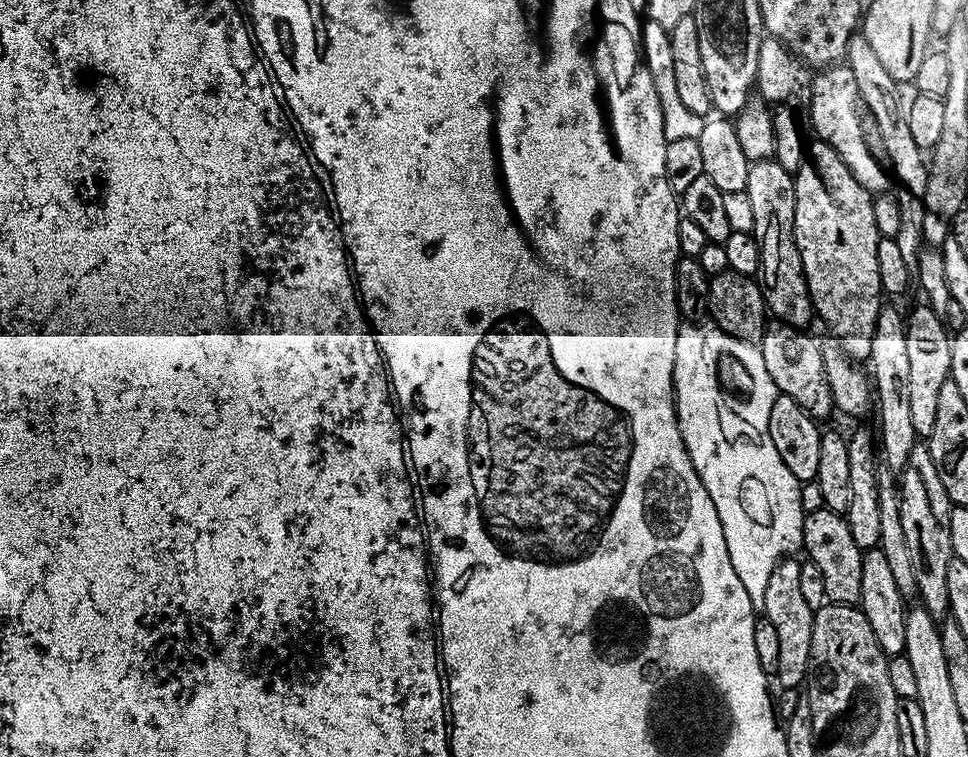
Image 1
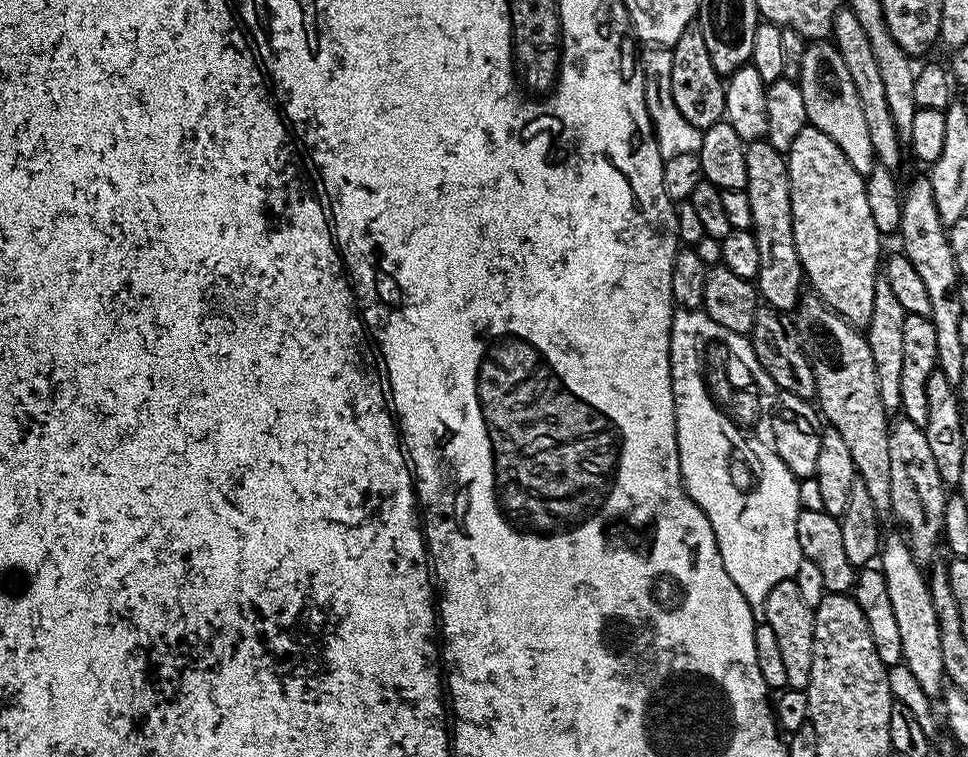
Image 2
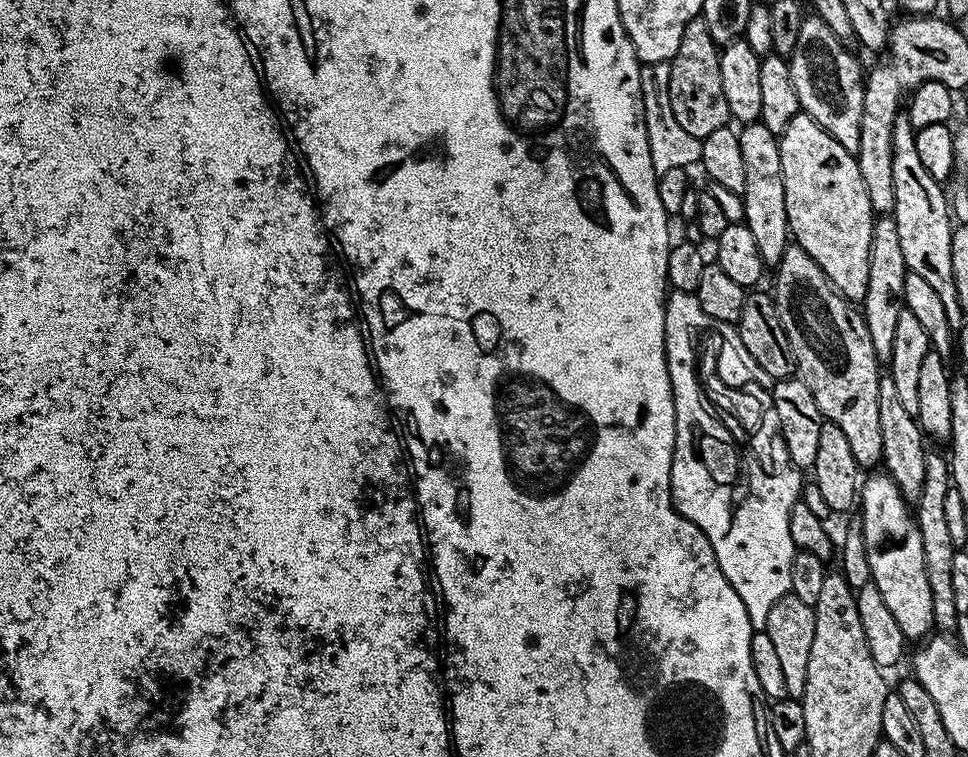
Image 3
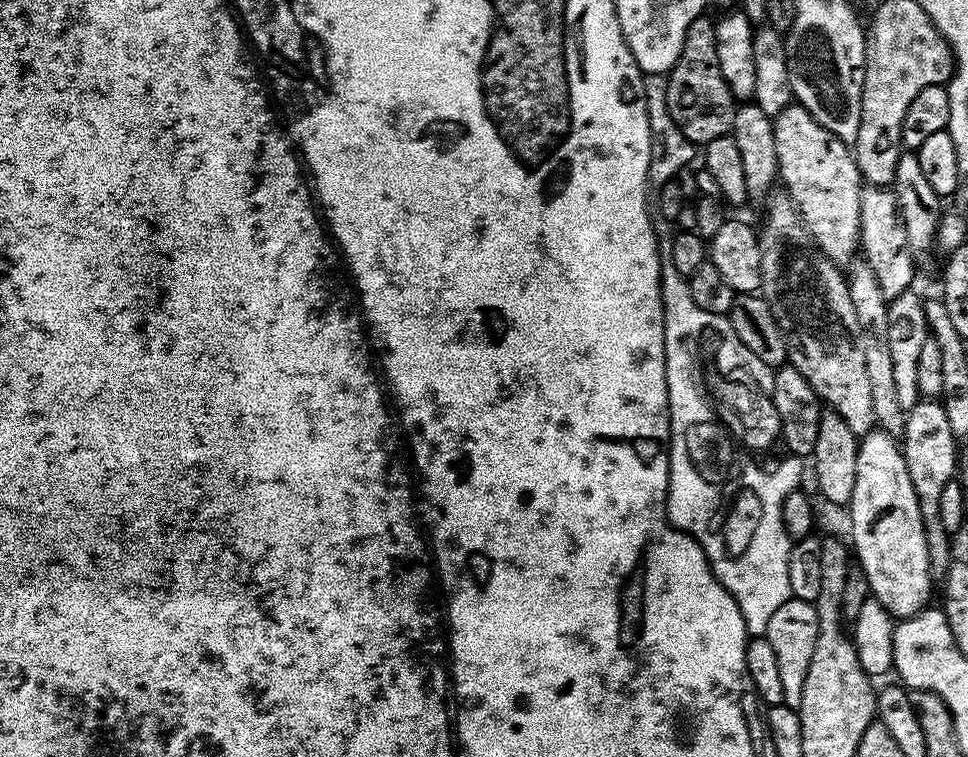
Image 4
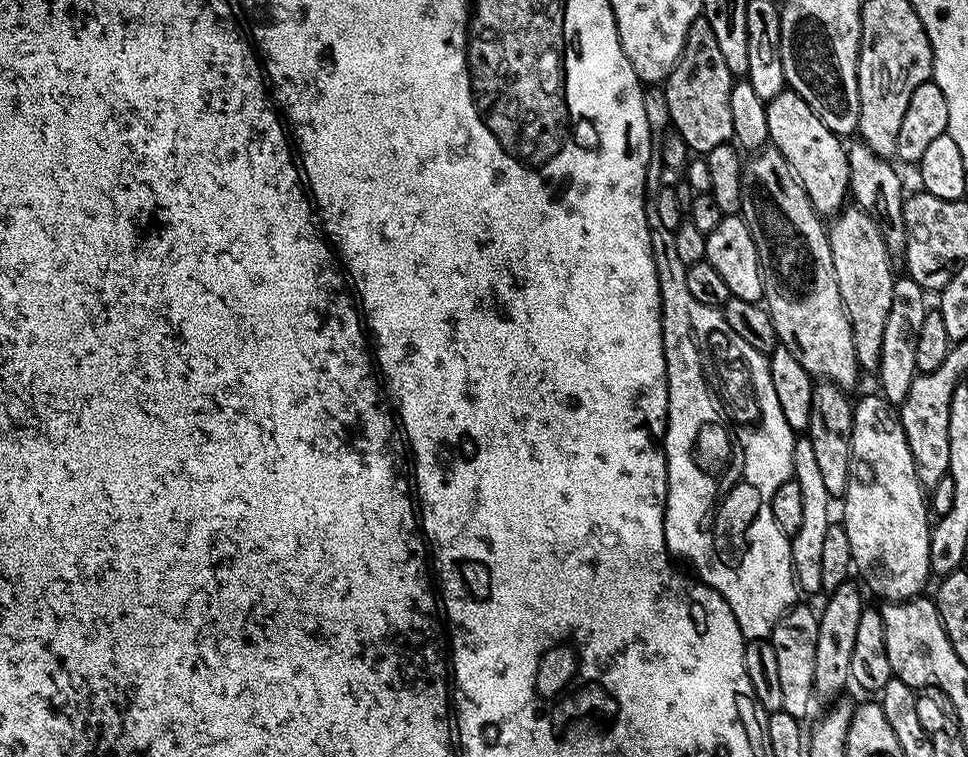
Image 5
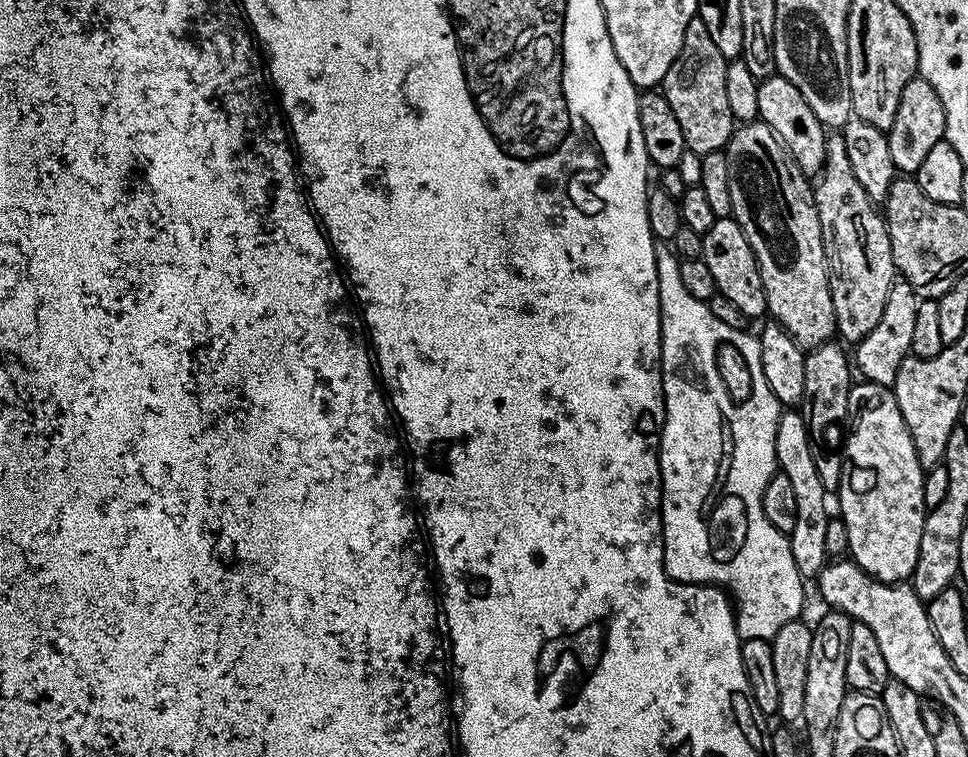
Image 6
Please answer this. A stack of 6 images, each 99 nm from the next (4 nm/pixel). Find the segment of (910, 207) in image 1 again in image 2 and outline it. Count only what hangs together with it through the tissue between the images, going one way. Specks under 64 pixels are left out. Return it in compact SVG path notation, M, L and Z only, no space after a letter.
M845 6L836 12L830 40L842 54L842 62L854 82L854 90L858 90L858 102L862 102L862 118L866 122L866 130L870 130L875 159L885 168L899 169L902 137L890 114L890 102L886 100L886 85L882 82L882 70L878 70L878 58L874 58L866 29L862 27L862 22L858 22L858 14L854 14L851 8Z

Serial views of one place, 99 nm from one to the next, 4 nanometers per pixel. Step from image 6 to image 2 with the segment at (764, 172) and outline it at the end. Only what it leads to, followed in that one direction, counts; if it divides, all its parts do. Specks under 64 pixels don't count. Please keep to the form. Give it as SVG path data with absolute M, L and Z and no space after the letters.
M815 294L801 295L794 309L796 333L800 339L802 350L814 370L816 383L816 400L823 419L838 434L842 434L846 447L850 450L850 458L854 458L856 475L866 486L870 499L874 501L874 510L878 510L881 518L887 517L892 511L890 500L890 455L889 455L889 413L882 406L882 394L878 394L878 374L874 374L874 354L870 354L867 335L861 329L847 324L827 304Z

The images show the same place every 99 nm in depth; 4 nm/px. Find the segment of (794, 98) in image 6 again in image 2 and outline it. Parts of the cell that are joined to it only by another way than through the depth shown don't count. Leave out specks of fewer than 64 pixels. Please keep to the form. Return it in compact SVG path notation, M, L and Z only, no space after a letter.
M806 127L794 146L786 154L790 194L792 195L792 220L794 222L794 242L798 250L800 265L804 267L807 283L812 284L811 291L827 302L834 311L850 326L864 330L874 314L874 290L878 269L882 264L880 243L882 237L874 226L870 214L870 202L866 202L868 186L865 177L838 150L838 146L822 130Z

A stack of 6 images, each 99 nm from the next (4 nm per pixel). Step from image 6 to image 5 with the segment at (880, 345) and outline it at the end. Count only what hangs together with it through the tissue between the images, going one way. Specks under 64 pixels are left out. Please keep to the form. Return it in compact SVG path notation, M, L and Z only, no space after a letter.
M907 274L894 279L894 298L890 302L890 315L886 317L886 330L882 333L882 358L878 375L880 388L889 405L898 406L906 398L910 390L910 382L918 375L914 362L914 350L918 346L918 330L922 330L922 318L926 318L929 305L924 305L926 293L918 282L914 282Z

